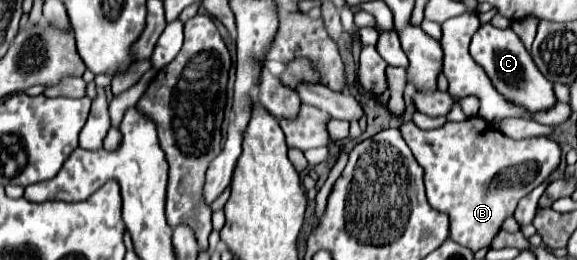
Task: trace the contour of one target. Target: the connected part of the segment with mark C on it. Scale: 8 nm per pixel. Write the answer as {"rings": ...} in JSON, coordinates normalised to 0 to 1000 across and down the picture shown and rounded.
{"rings":[[[841,88],[827,112],[816,150],[816,219],[841,265],[858,342],[889,396],[913,412],[917,427],[938,427],[962,404],[962,358],[951,304],[945,304],[931,250],[924,242],[917,196],[906,181],[903,150],[886,112],[861,112],[851,88]]]}

